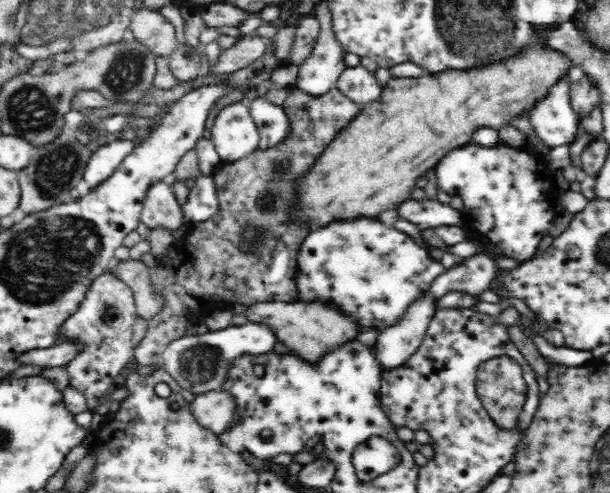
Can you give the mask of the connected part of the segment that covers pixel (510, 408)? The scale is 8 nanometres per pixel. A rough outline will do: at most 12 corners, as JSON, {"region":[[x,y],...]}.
{"region":[[483,362],[476,389],[504,431],[514,429],[528,398],[517,362]]}

